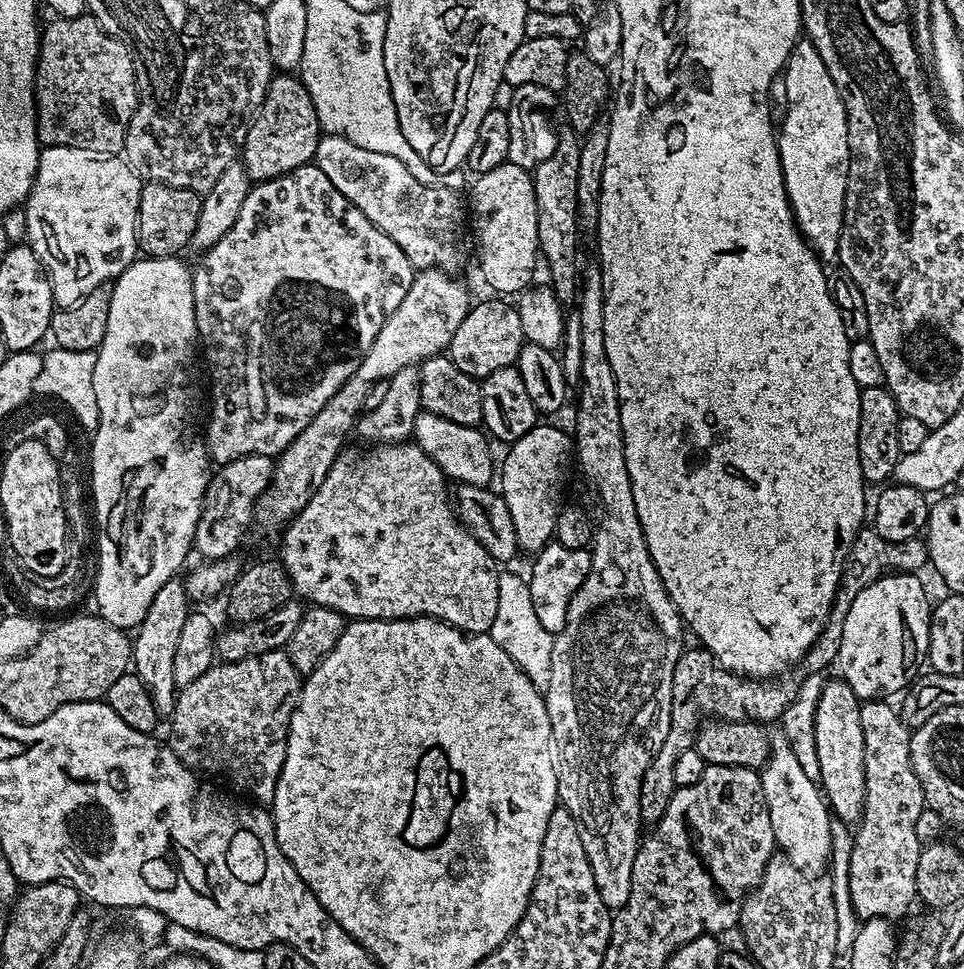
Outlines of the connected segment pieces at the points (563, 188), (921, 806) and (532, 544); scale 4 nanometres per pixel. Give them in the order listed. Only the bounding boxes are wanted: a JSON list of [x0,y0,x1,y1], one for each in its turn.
[[532,130,582,306],[848,699,926,921],[498,422,574,554]]

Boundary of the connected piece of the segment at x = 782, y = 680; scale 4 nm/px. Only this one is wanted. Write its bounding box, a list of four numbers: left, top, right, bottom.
[640,590,853,826]

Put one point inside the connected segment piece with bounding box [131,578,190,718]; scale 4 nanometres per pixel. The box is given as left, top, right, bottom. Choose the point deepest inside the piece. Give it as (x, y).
(156, 638)

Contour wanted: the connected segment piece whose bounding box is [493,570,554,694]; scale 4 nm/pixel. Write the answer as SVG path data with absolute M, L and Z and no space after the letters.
M507 570L501 571L498 582L498 609L500 616L494 614L493 622L496 626L494 642L500 640L498 646L502 646L502 650L506 650L510 658L516 656L514 660L516 665L520 667L524 664L522 671L528 668L525 672L526 678L534 682L534 686L541 694L547 693L550 686L550 654L554 650L554 633L546 630L546 626L542 626L542 621L534 611L527 579L523 575L520 577Z

